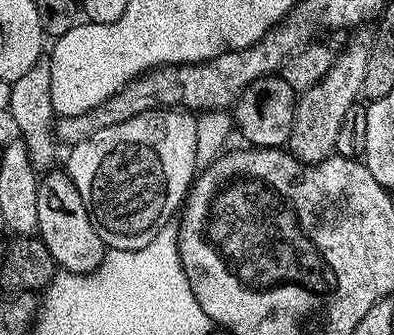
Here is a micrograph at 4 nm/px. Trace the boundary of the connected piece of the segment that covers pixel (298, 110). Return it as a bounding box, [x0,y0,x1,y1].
[289,41,370,163]

